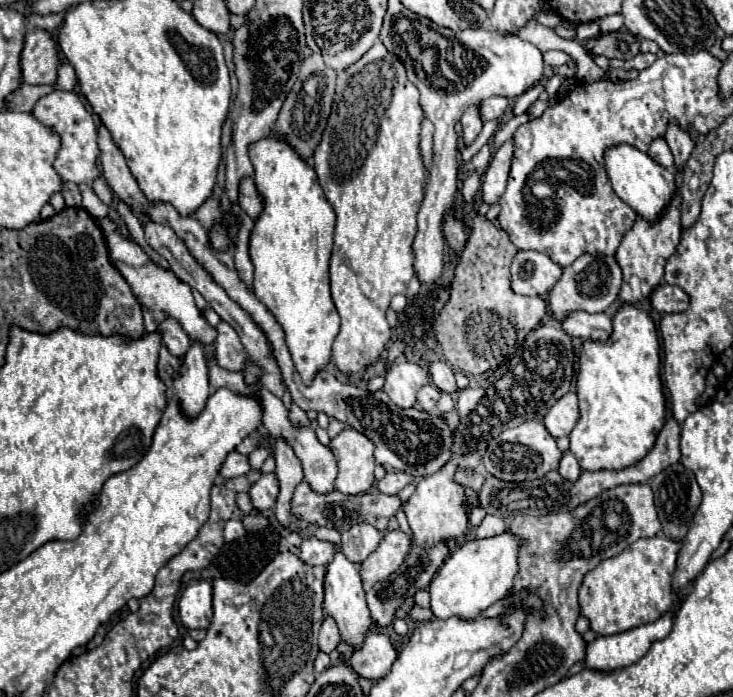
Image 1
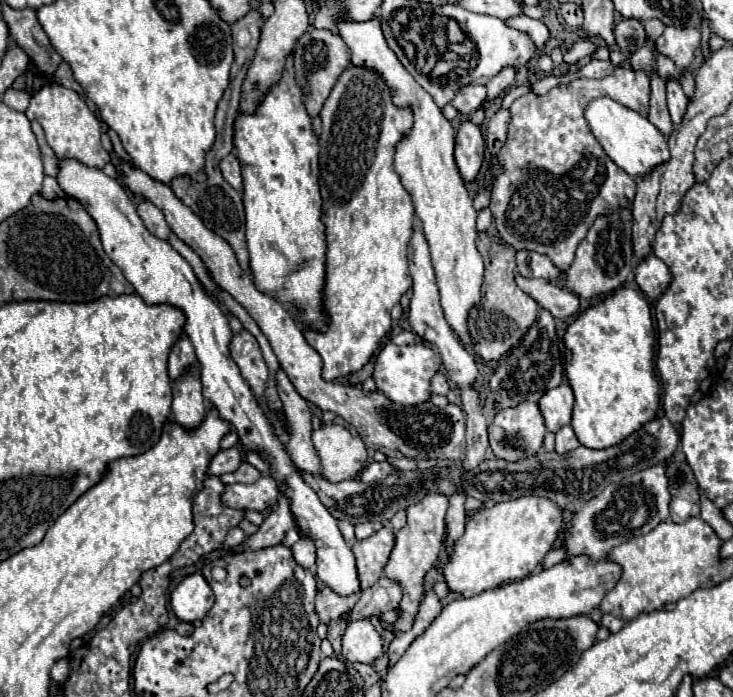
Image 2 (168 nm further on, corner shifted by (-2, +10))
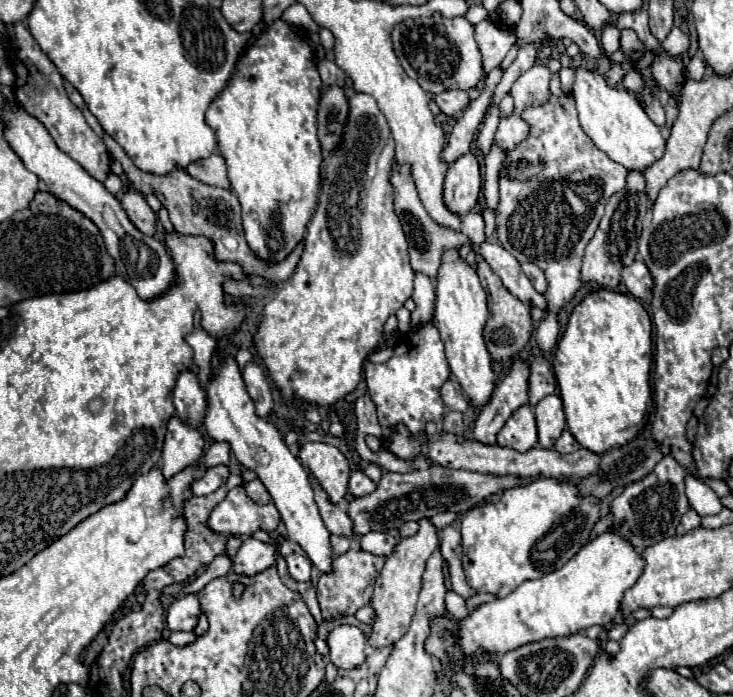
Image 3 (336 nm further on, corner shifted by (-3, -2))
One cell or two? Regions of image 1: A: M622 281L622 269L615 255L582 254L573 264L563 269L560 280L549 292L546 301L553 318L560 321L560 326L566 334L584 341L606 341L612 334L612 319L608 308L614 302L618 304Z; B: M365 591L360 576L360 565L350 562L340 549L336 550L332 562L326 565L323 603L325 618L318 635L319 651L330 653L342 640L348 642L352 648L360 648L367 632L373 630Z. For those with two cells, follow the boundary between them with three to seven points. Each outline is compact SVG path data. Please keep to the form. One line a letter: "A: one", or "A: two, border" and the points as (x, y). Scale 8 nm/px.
A: two, border (607, 312), (588, 313), (582, 309), (574, 309), (569, 311), (561, 321)
B: two, border (325, 615), (329, 615), (335, 621), (342, 639)

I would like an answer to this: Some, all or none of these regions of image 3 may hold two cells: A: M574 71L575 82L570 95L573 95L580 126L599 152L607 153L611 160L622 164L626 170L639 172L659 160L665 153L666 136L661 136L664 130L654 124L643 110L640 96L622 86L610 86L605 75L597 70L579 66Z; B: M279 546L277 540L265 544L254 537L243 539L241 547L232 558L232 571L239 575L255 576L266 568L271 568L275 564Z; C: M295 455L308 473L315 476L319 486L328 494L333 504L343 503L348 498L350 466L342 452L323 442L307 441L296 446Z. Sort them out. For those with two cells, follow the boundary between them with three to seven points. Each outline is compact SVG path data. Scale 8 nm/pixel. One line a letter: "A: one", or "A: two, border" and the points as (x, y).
A: one
B: one
C: one

